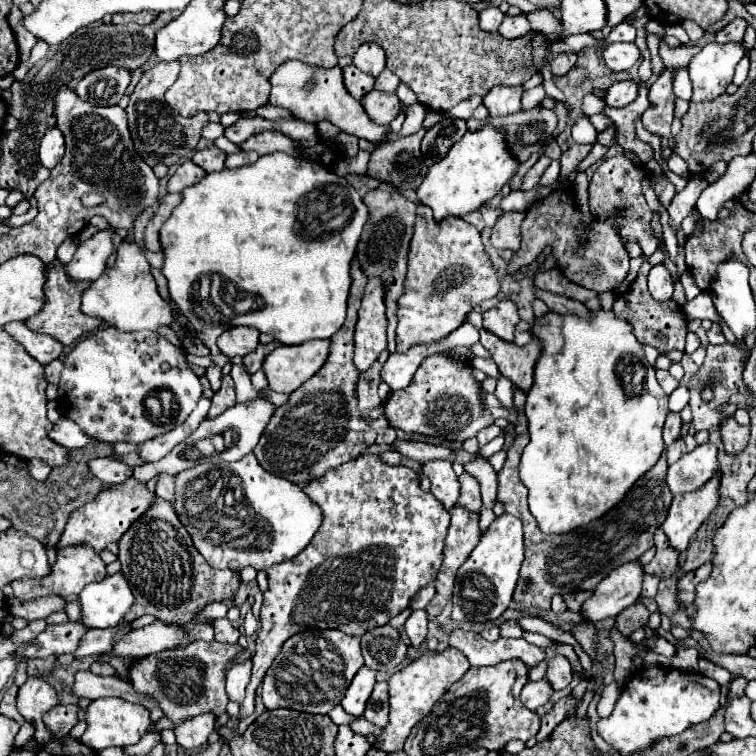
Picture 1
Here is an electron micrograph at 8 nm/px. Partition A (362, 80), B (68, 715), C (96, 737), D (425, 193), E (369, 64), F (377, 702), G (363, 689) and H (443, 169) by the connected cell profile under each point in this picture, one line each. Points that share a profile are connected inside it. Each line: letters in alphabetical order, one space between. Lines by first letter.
A
B
C
D H
E
F
G

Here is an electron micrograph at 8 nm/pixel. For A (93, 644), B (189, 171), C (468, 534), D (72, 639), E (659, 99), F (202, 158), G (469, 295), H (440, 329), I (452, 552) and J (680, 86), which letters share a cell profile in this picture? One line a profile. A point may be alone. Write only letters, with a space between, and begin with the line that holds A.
A
B
C I
D
E
F
G H
J

